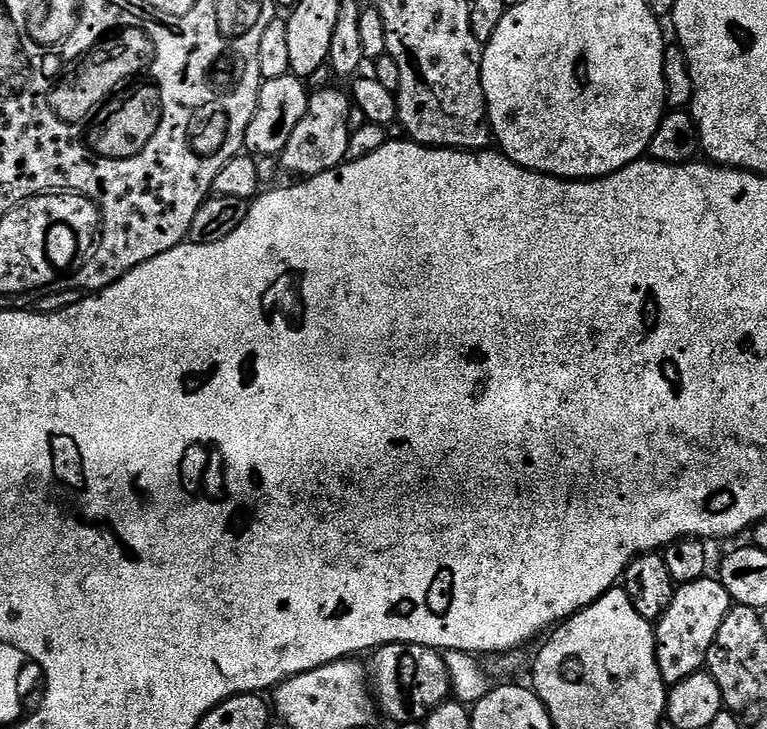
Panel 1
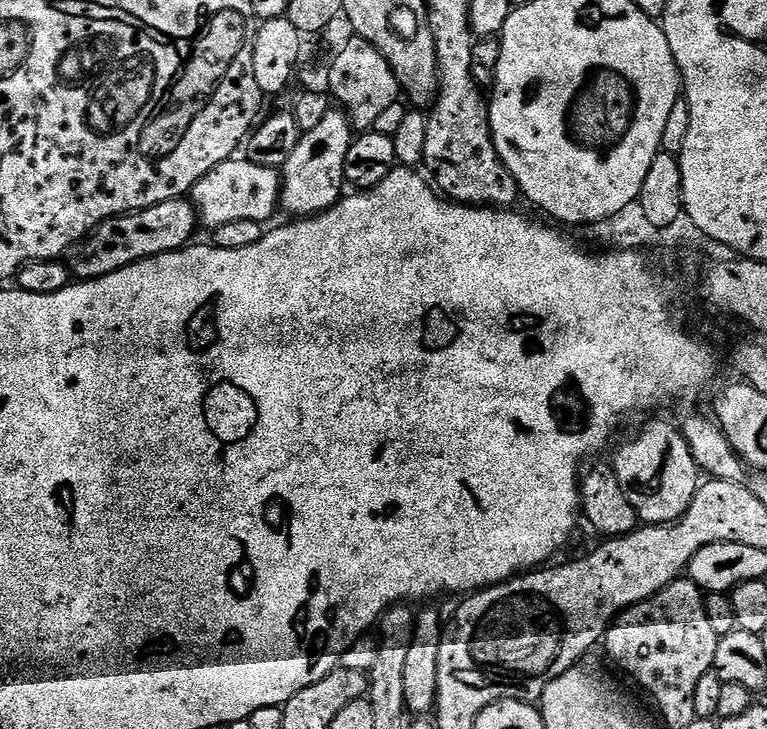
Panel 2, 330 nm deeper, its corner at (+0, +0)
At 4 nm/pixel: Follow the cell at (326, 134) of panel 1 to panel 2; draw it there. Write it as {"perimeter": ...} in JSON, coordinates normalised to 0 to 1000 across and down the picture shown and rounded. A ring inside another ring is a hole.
{"perimeter":[[[304,217],[279,228],[274,239],[269,239],[248,265],[250,281],[256,285],[256,295],[259,306],[271,311],[271,316],[280,316],[284,310],[295,310],[295,305],[349,305],[359,291],[365,285],[365,250],[368,241],[359,230],[348,230],[340,225],[332,225],[322,217]]]}

